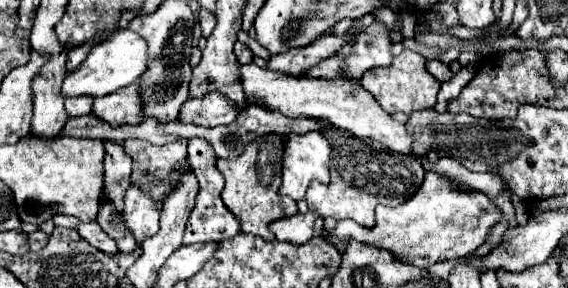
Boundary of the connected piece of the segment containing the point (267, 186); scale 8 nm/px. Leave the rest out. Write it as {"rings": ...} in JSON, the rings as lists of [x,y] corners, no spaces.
{"rings":[[[265,135],[249,143],[243,155],[231,161],[217,159],[217,169],[225,177],[225,187],[221,191],[223,203],[239,219],[243,233],[253,233],[263,241],[275,239],[269,233],[269,223],[285,217],[285,209],[277,209],[281,195],[275,193],[281,185],[281,155],[283,155],[283,137]]]}

